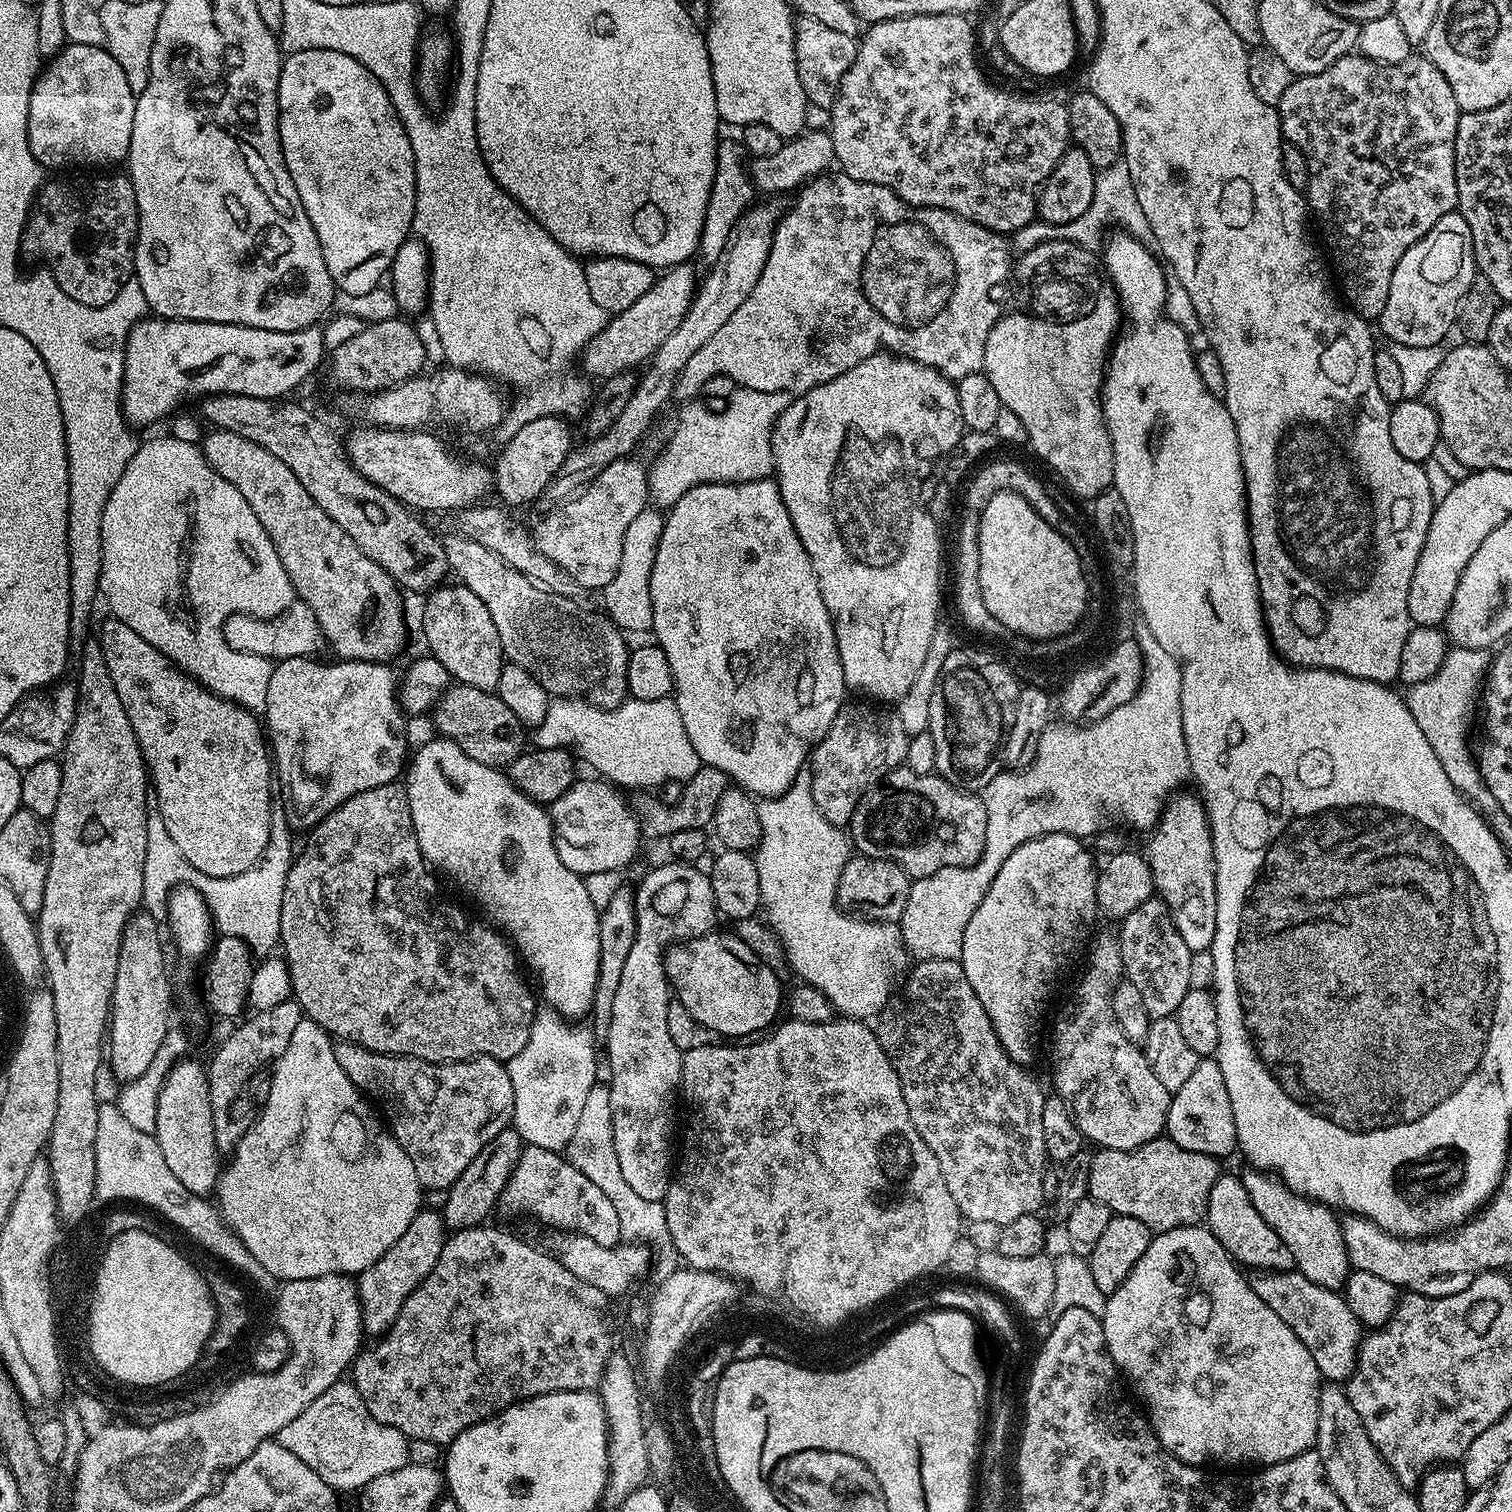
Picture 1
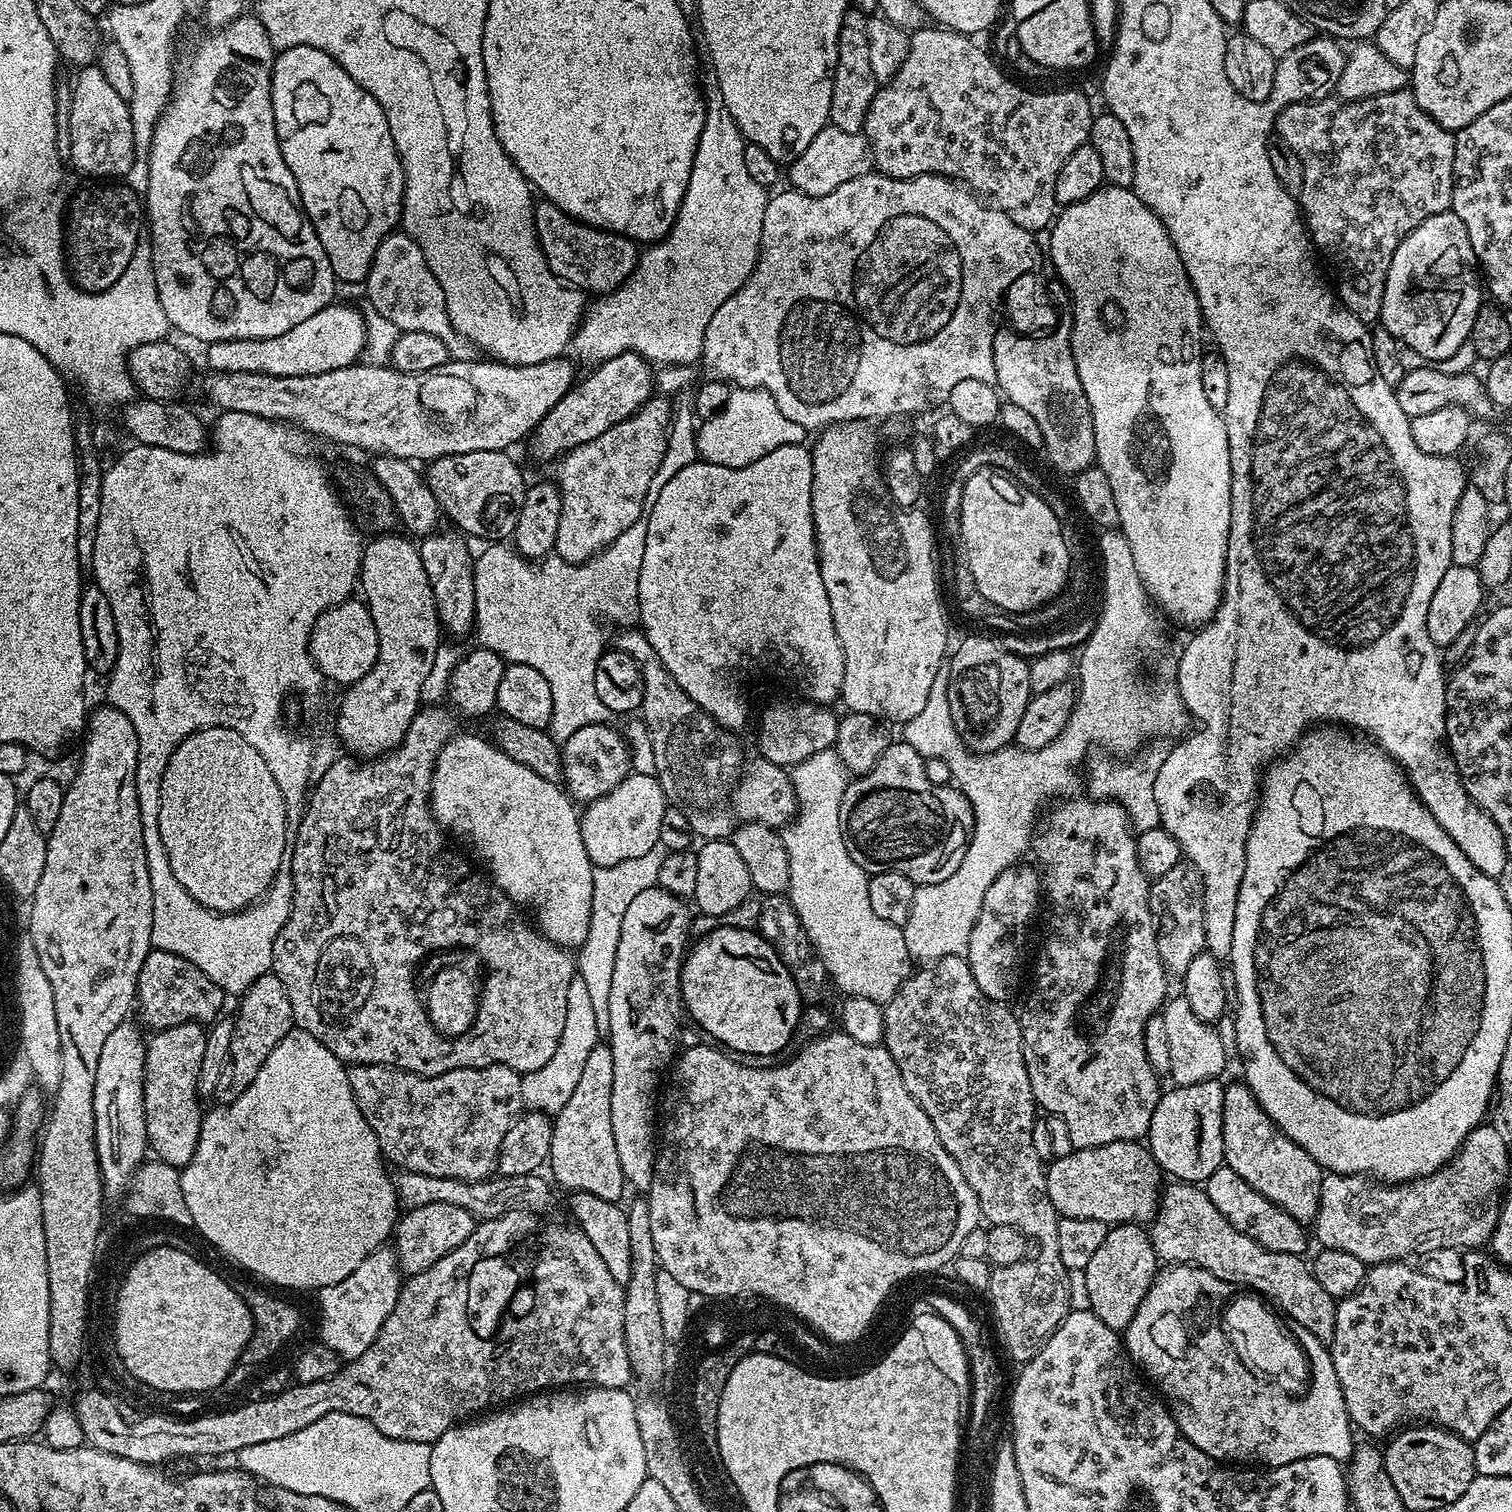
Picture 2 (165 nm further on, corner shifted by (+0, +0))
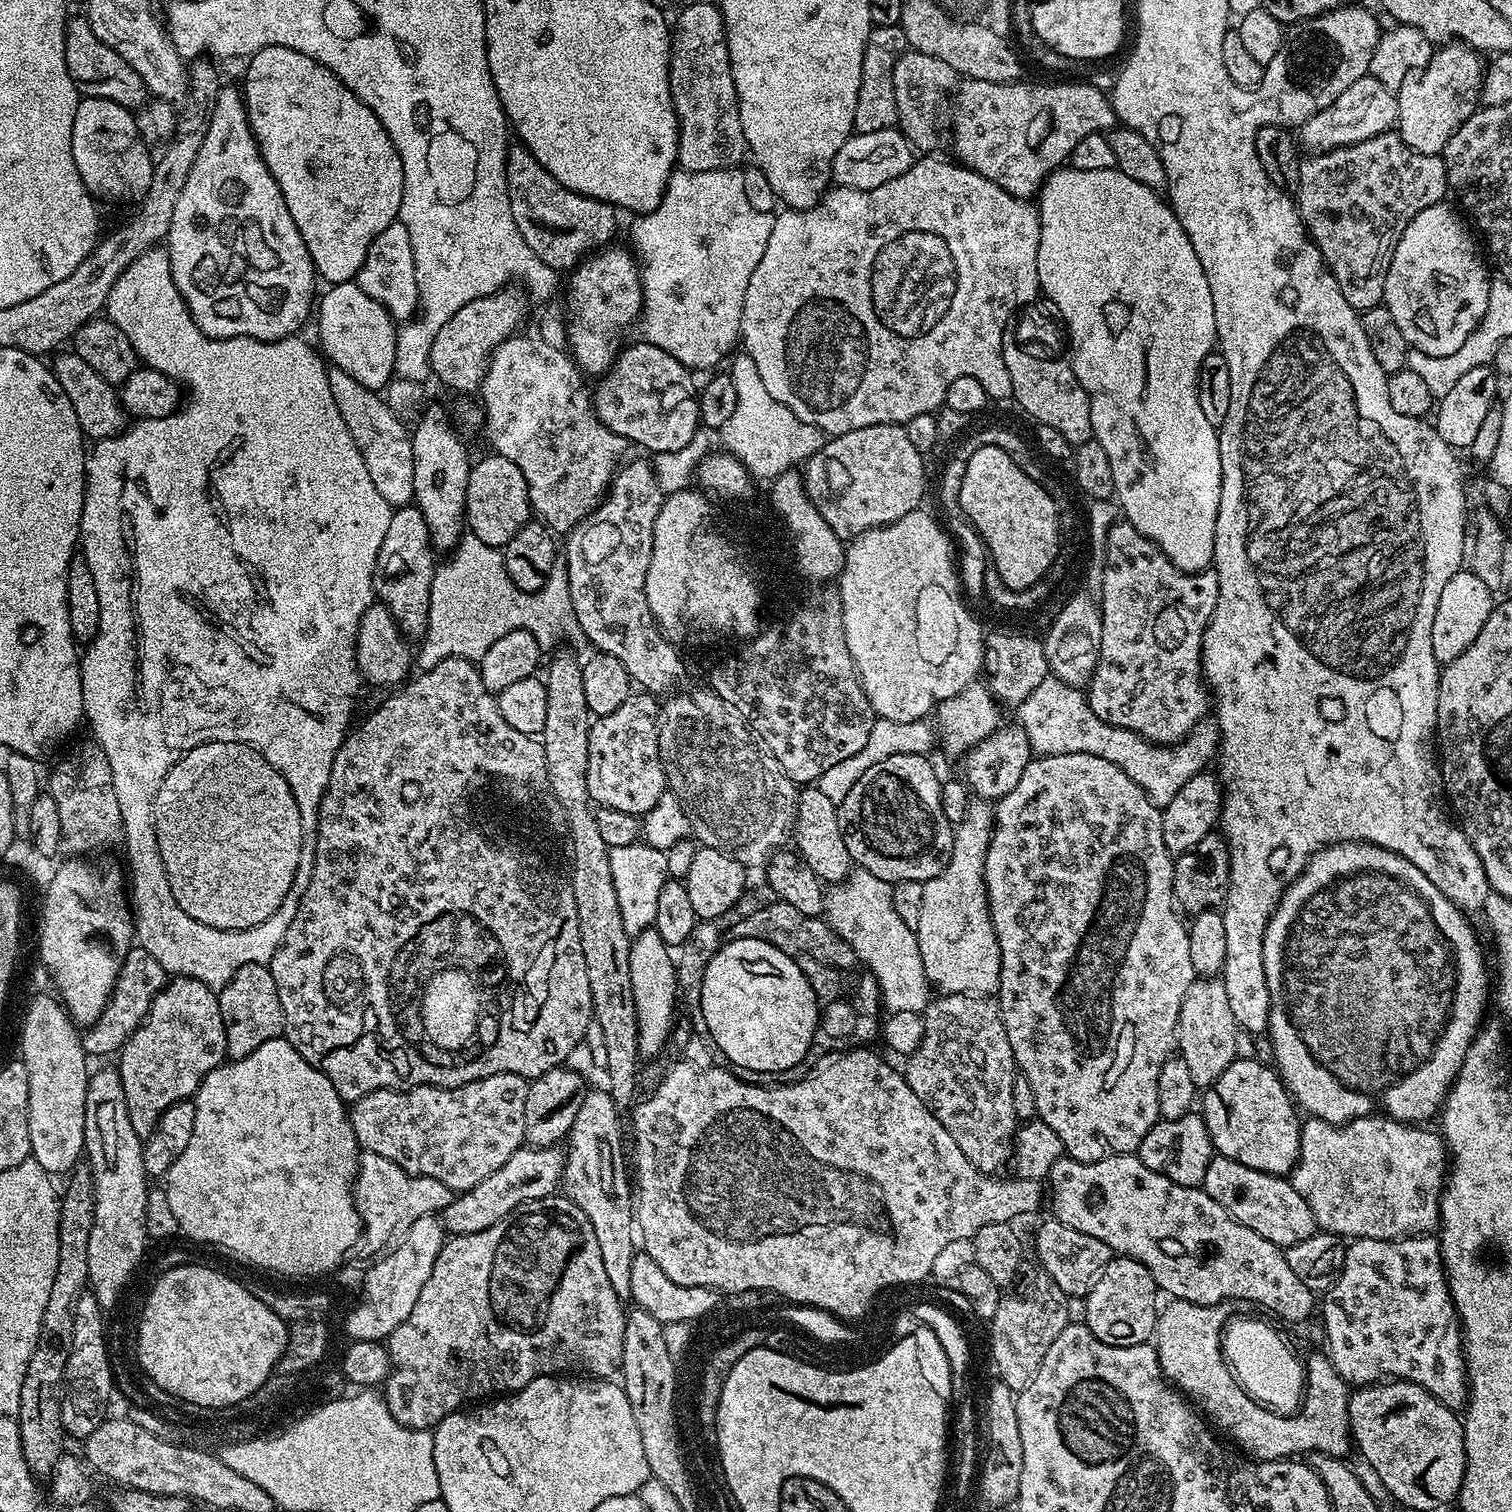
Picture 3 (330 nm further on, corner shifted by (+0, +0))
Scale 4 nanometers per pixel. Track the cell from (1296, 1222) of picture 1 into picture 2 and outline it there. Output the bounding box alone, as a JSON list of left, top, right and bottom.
[1222,1082,1326,1226]

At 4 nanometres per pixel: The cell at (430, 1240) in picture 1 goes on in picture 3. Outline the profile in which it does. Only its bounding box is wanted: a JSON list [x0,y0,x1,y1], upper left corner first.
[442,1146,565,1236]

